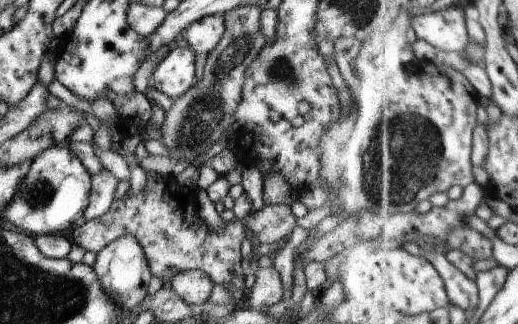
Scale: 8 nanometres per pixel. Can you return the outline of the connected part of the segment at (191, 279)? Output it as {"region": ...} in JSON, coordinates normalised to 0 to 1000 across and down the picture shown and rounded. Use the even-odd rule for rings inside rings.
{"region":[[[363,833],[328,855],[334,904],[340,904],[359,941],[386,941],[405,917],[411,873],[398,843],[386,833]]]}

